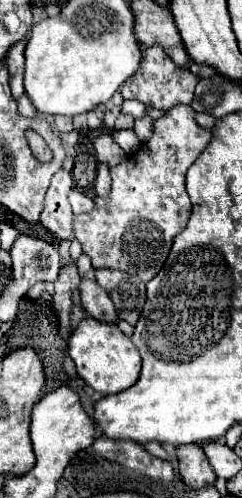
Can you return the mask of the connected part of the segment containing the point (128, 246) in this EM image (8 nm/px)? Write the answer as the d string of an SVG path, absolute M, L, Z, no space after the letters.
M174 106L174 110L154 120L152 138L110 170L110 196L96 198L92 212L74 216L74 236L92 258L94 268L124 270L148 282L164 266L174 236L186 228L192 214L184 174L212 138L212 130L202 128L194 114L190 106Z

